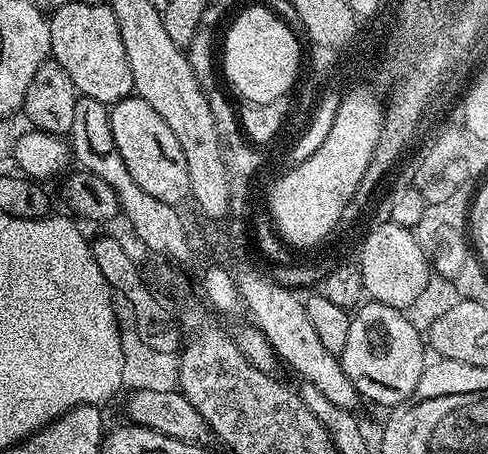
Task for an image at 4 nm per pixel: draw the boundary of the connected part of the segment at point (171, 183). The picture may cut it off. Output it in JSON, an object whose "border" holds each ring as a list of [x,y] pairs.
{"border":[[[132,95],[121,99],[110,106],[111,126],[113,127],[113,143],[117,143],[117,151],[121,151],[121,159],[125,159],[125,167],[133,179],[137,179],[137,187],[153,199],[161,199],[161,203],[178,206],[179,201],[187,201],[189,187],[189,167],[185,167],[185,154],[169,131],[169,126],[145,99]]]}

